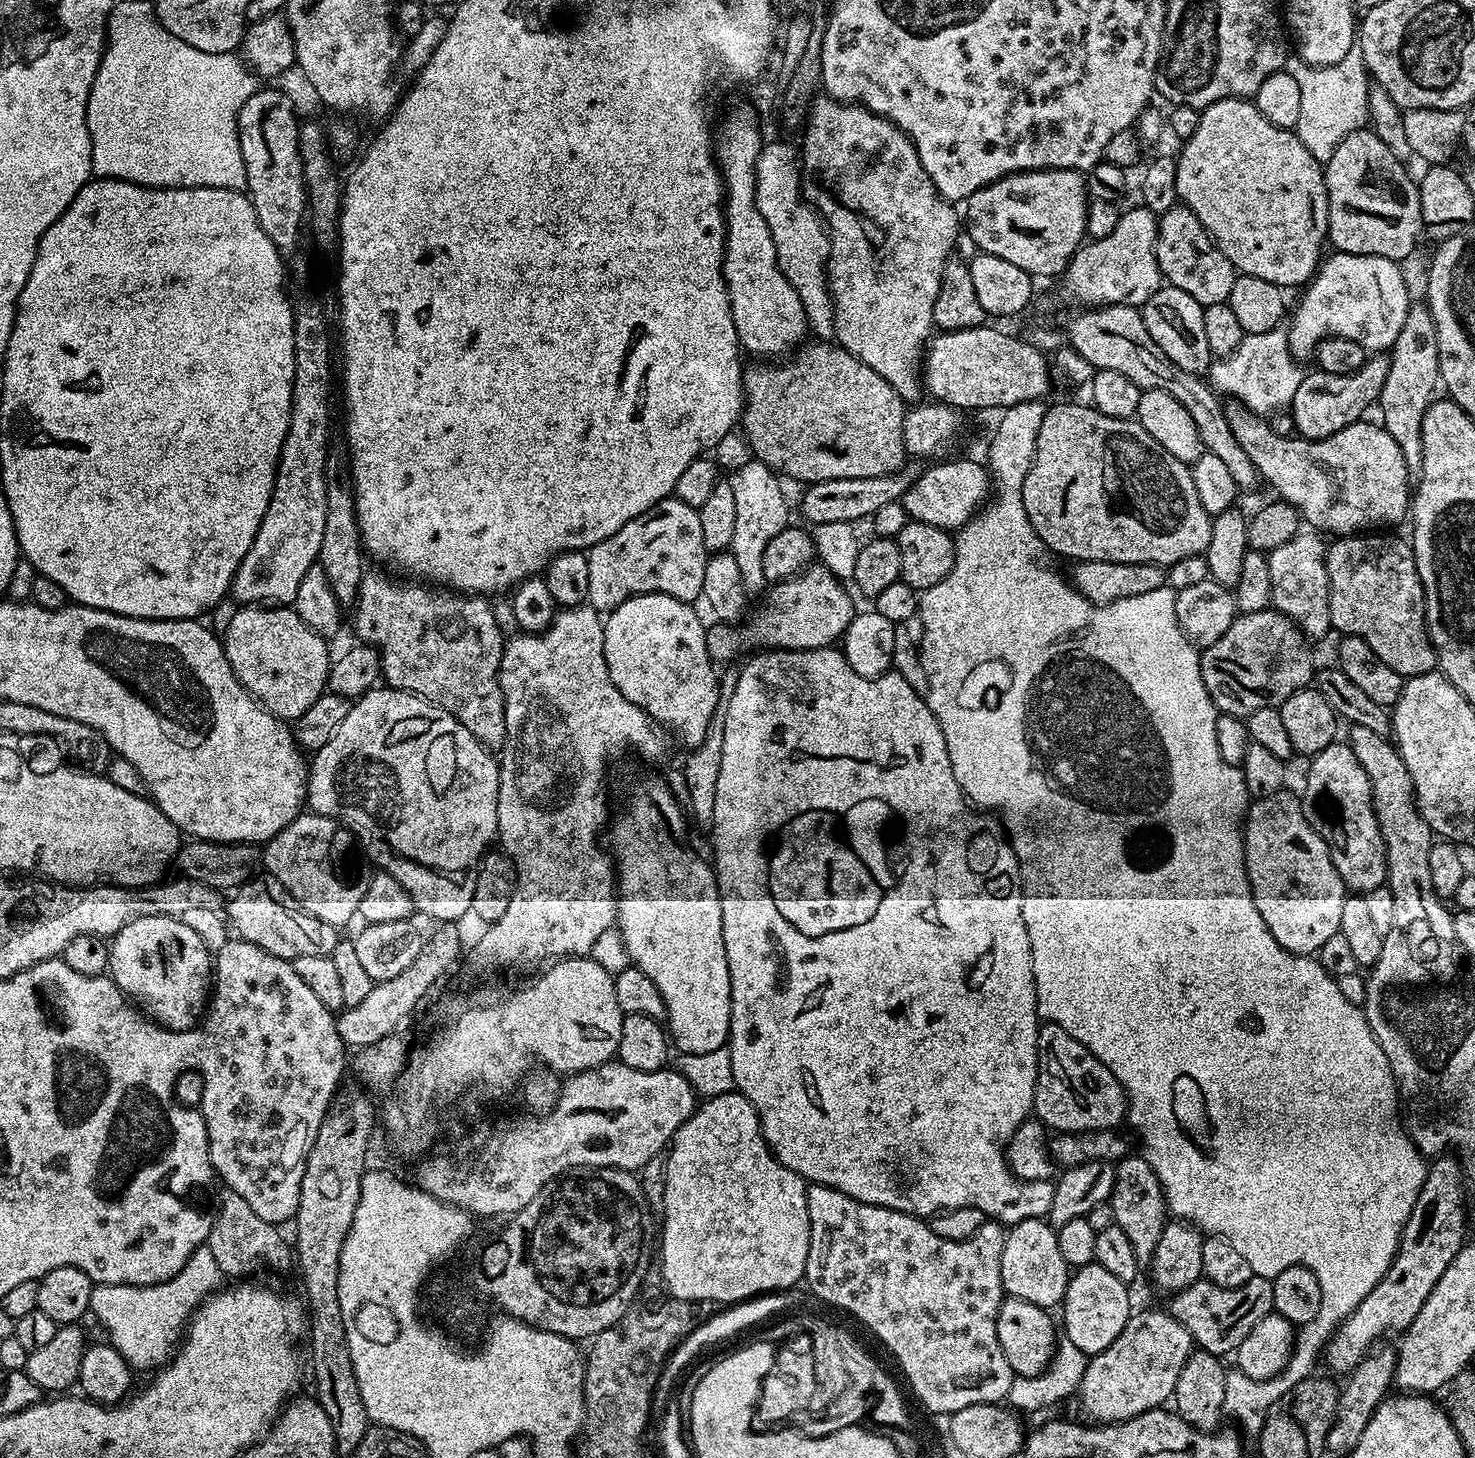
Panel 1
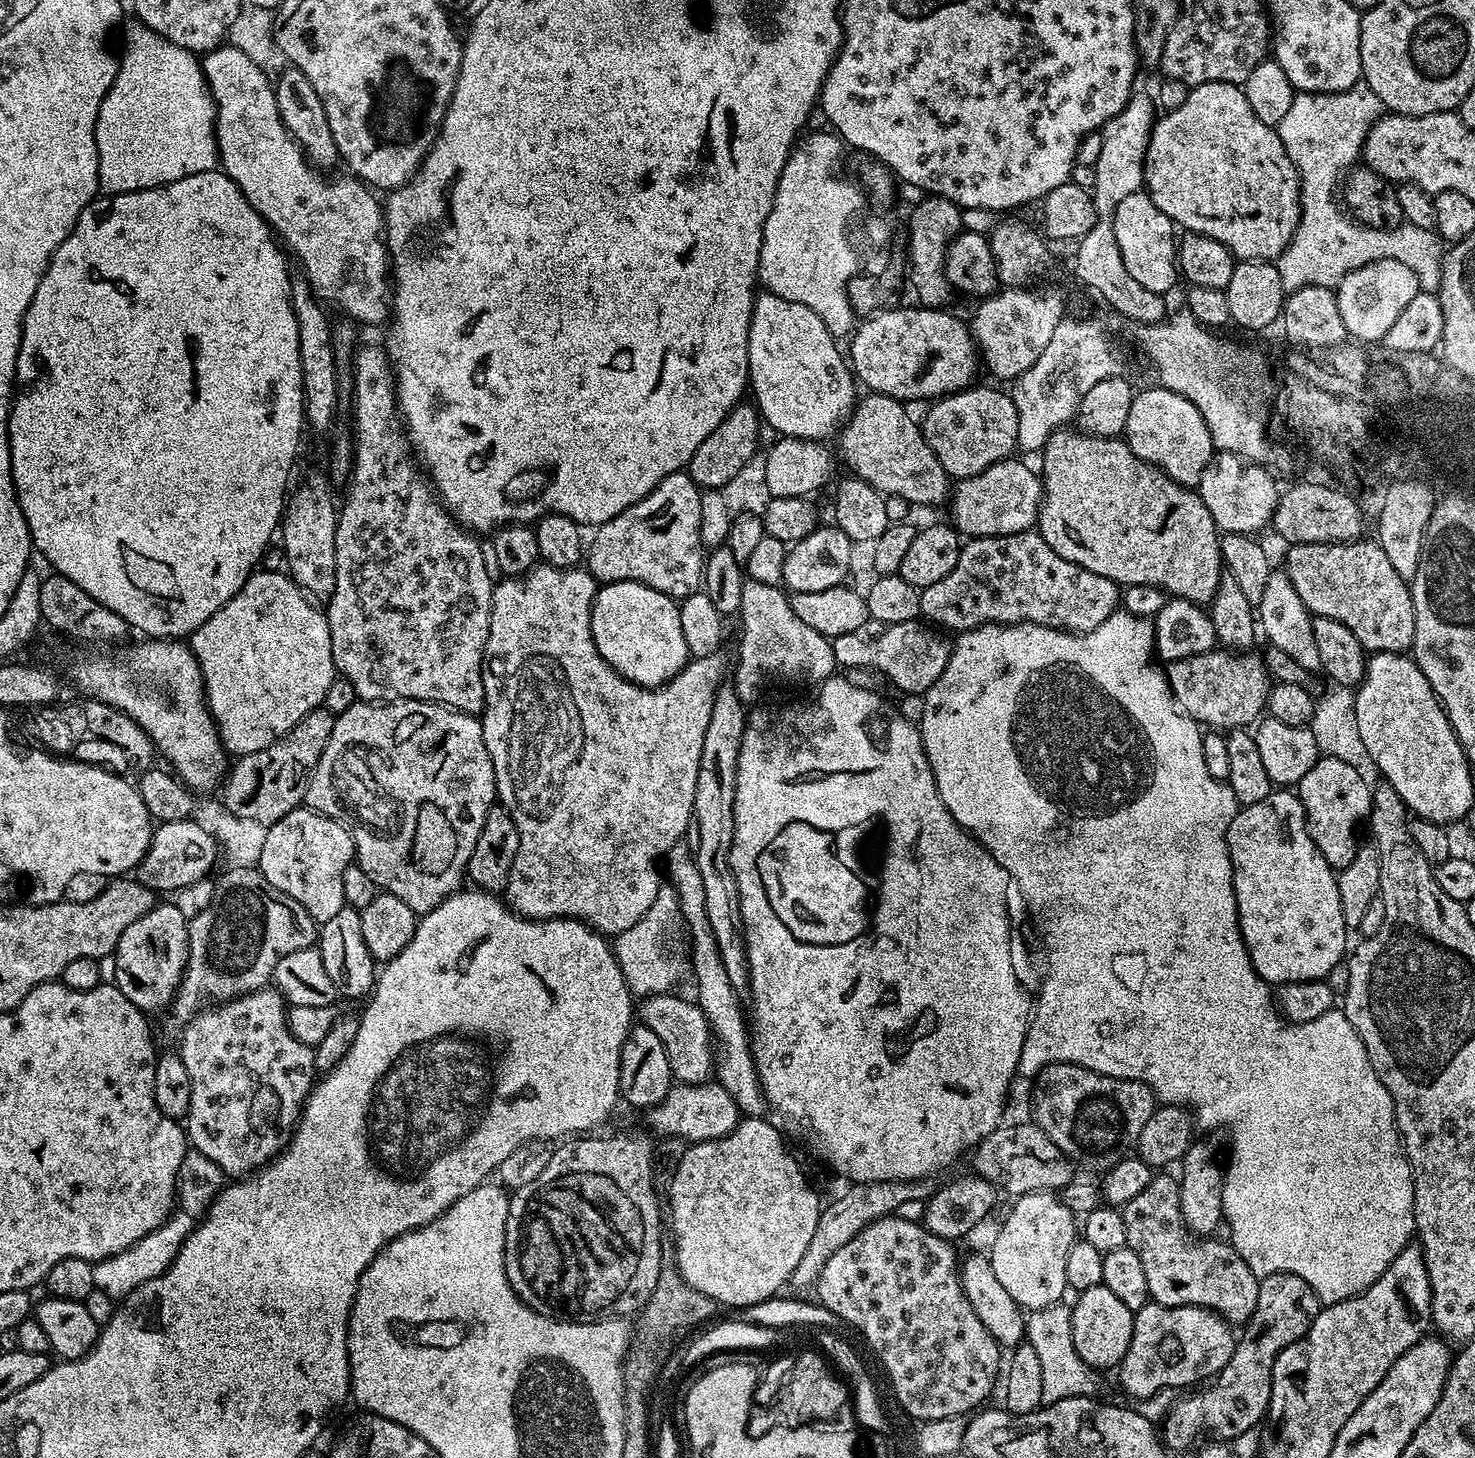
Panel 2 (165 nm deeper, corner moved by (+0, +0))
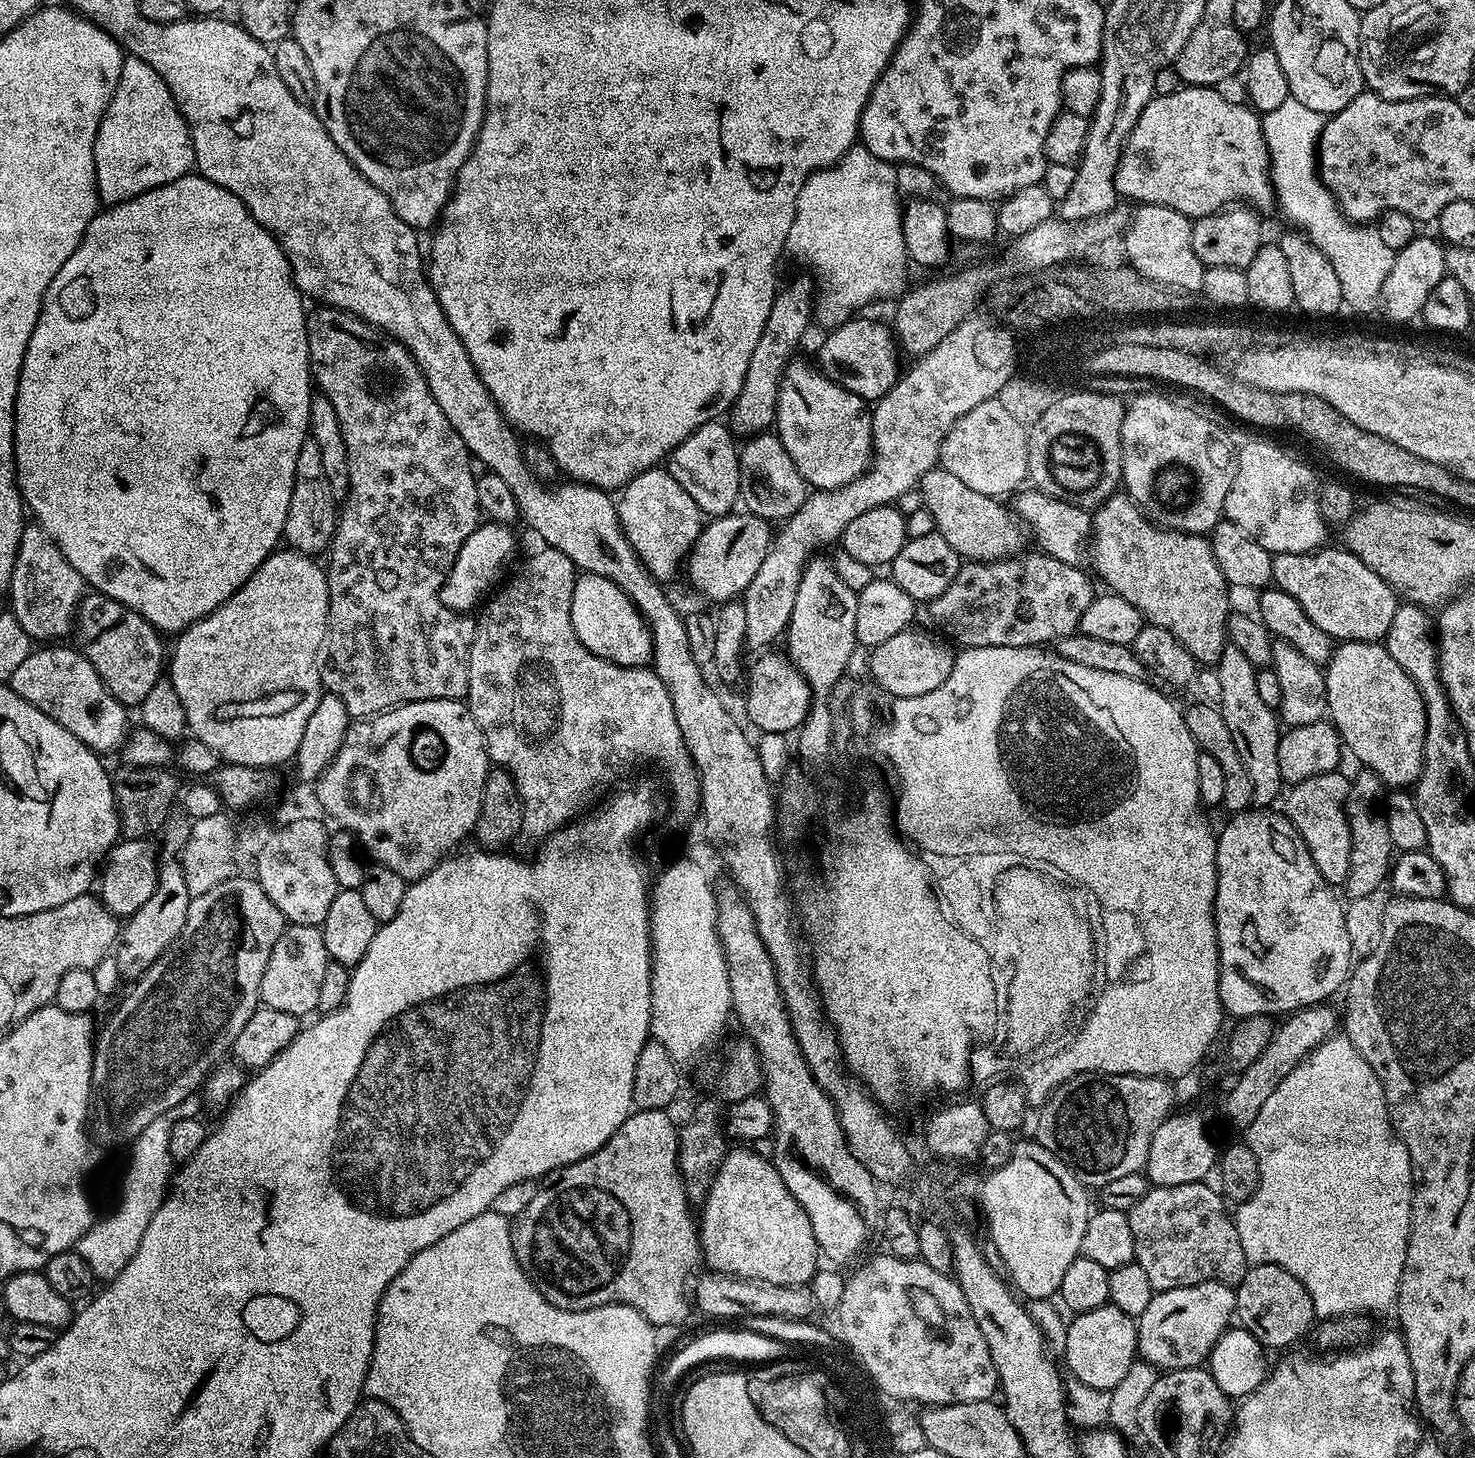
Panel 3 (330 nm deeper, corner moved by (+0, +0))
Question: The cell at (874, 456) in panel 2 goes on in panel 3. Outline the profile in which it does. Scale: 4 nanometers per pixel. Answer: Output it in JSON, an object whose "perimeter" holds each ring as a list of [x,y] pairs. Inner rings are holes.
{"perimeter":[[[939,466],[931,468],[920,479],[918,491],[924,499],[924,507],[930,510],[930,514],[934,518],[936,531],[942,538],[946,538],[946,542],[950,542],[950,546],[954,546],[954,550],[965,561],[1001,560],[1006,557],[1014,557],[1025,551],[1024,536],[1026,540],[1026,532],[1021,521],[1013,515],[1009,505],[1007,508],[1004,502],[1001,502],[997,497],[978,494],[978,490],[970,490],[970,486],[964,485],[958,478],[954,478],[954,474],[950,474]]]}

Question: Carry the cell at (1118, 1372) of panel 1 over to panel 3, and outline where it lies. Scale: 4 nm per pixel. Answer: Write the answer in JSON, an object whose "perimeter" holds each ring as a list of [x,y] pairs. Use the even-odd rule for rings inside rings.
{"perimeter":[[[1207,1280],[1198,1282],[1194,1286],[1178,1286],[1165,1292],[1156,1292],[1150,1298],[1150,1306],[1146,1306],[1146,1310],[1142,1310],[1142,1314],[1136,1320],[1136,1347],[1139,1359],[1152,1364],[1157,1370],[1199,1369],[1214,1350],[1218,1338],[1222,1338],[1222,1334],[1228,1331],[1233,1323],[1235,1310],[1235,1287],[1217,1280]]]}

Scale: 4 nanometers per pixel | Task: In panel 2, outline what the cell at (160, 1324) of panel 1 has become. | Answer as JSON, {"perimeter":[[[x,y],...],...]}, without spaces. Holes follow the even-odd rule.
{"perimeter":[[[177,1207],[165,1224],[158,1226],[158,1230],[150,1230],[150,1234],[138,1238],[138,1242],[134,1242],[134,1246],[130,1246],[105,1260],[95,1261],[92,1269],[94,1270],[96,1292],[100,1294],[105,1292],[106,1295],[113,1296],[116,1302],[120,1302],[135,1288],[150,1282],[150,1278],[158,1278],[172,1265],[180,1245],[186,1242],[186,1238],[197,1223],[196,1218],[190,1217],[187,1211]]]}

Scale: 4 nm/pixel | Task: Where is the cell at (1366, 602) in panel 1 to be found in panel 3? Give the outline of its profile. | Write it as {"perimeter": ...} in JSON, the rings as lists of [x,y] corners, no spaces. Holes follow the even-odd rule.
{"perimeter":[[[1340,546],[1328,547],[1302,554],[1275,553],[1272,558],[1275,587],[1290,594],[1290,598],[1302,606],[1310,622],[1314,622],[1318,630],[1326,630],[1333,641],[1383,641],[1390,630],[1390,622],[1394,622],[1398,607],[1396,592],[1354,553]]]}

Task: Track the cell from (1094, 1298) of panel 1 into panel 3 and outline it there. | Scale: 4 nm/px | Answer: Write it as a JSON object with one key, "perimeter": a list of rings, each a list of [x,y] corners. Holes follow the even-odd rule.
{"perimeter":[[[1112,1303],[1103,1304],[1098,1310],[1075,1313],[1067,1321],[1067,1332],[1062,1345],[1064,1360],[1072,1371],[1071,1377],[1098,1390],[1111,1390],[1122,1382],[1126,1370],[1138,1358],[1136,1347],[1136,1320],[1122,1314]]]}

